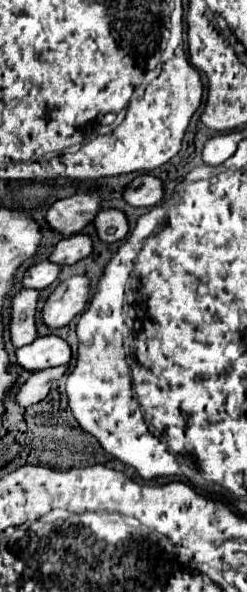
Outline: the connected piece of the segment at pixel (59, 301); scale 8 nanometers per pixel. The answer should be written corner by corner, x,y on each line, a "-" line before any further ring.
72,276
60,282
48,296
40,320
50,330
62,328
86,308
88,298
90,298
90,280
86,276

